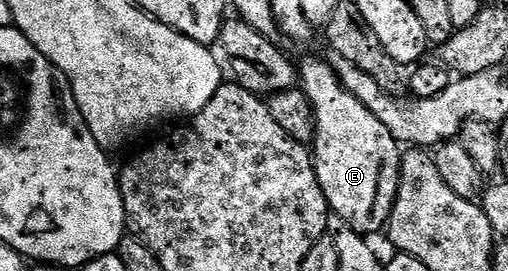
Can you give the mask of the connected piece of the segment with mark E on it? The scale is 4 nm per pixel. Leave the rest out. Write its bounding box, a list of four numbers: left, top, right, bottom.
[297,58,401,237]

